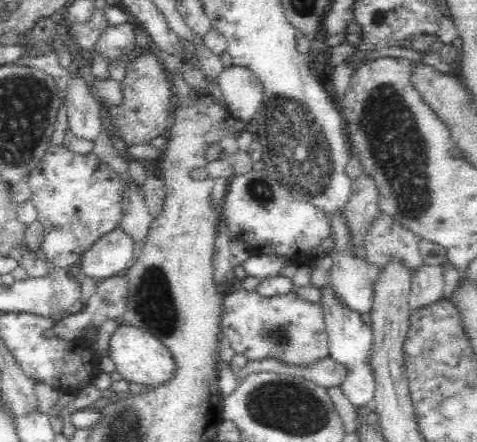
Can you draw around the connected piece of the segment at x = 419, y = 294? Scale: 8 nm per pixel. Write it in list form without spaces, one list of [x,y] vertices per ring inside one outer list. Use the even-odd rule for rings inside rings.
[[[423,264],[411,270],[409,278],[411,286],[408,300],[412,310],[425,308],[445,298],[442,265]]]

